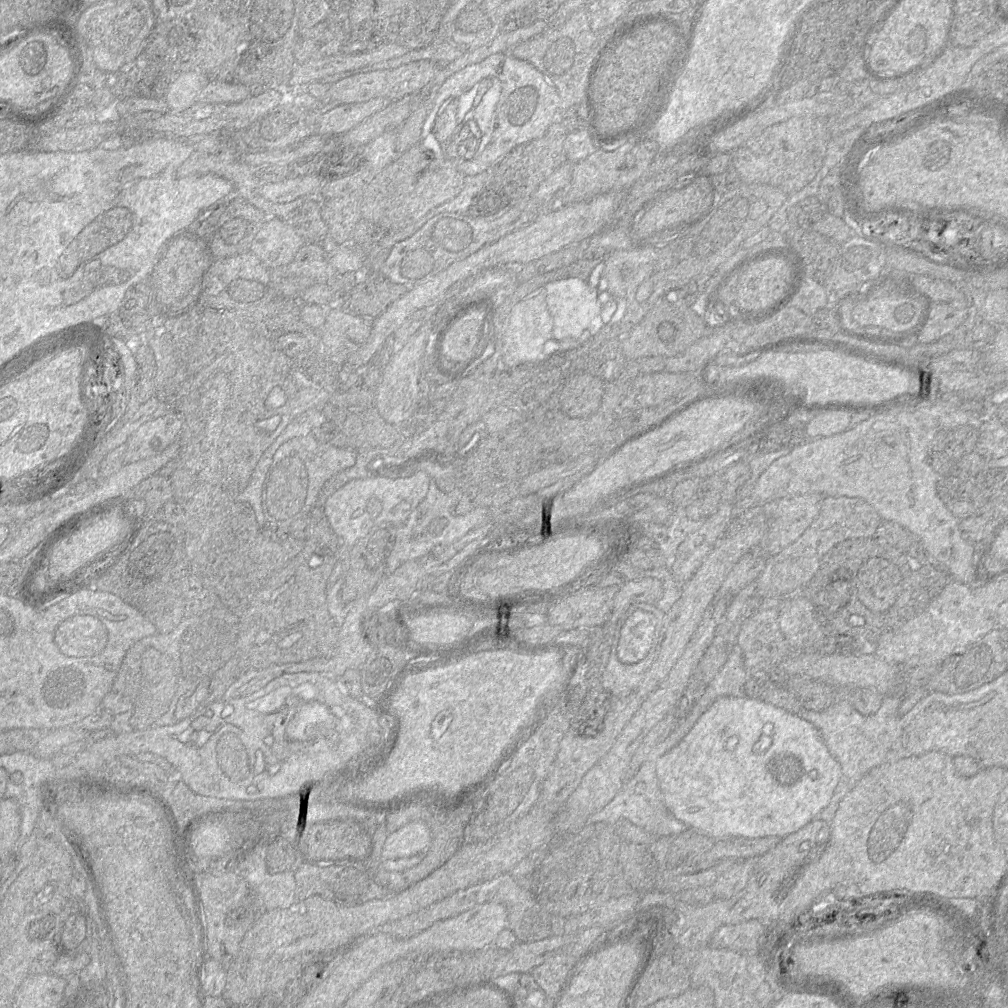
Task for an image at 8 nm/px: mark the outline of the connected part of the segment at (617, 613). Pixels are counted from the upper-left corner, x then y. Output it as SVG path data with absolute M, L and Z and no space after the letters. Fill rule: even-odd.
M644 577L623 584L613 600L613 609L609 621L617 627L619 619L634 604L647 603L656 605L663 595L663 585L658 579Z

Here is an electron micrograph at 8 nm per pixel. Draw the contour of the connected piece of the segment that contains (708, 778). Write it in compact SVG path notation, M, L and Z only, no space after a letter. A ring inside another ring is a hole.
M723 696L714 701L674 748L658 759L656 773L661 793L670 812L688 828L704 833L716 840L767 836L785 838L797 832L810 823L829 804L842 771L838 761L830 754L817 728L799 715L778 708L762 699Z

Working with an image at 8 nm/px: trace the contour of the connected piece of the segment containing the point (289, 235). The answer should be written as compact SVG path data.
M268 217L252 242L251 252L273 269L289 264L305 243L291 223Z

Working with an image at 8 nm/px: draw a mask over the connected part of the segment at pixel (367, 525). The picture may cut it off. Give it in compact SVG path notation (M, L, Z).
M423 471L405 478L374 475L365 479L351 480L326 500L323 511L335 534L351 548L378 524L391 523L395 526L403 524L425 498L430 480L430 476Z

